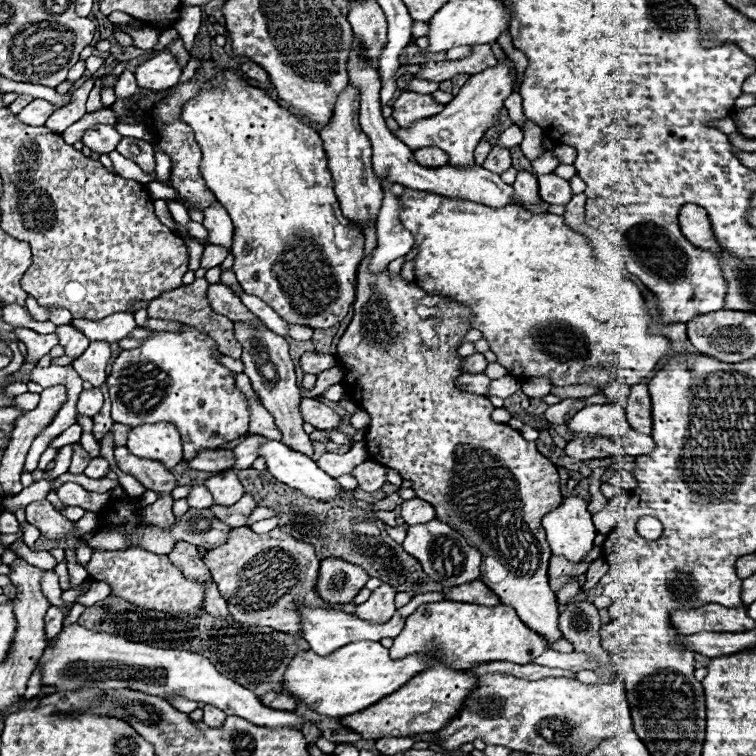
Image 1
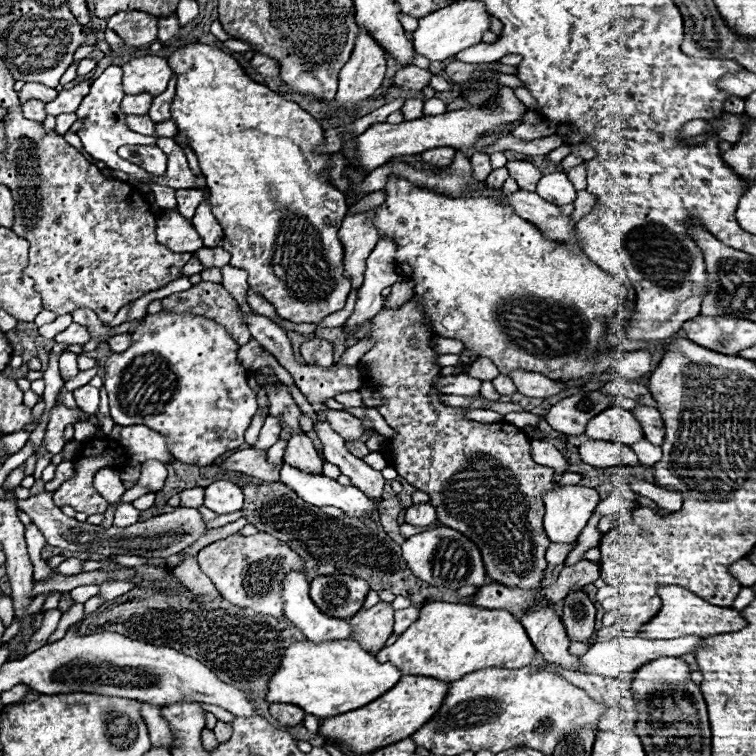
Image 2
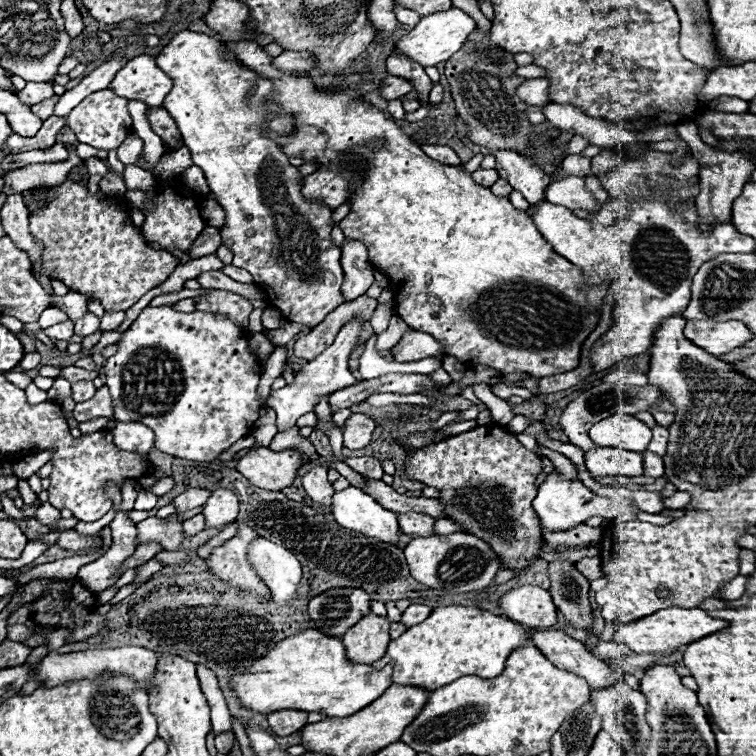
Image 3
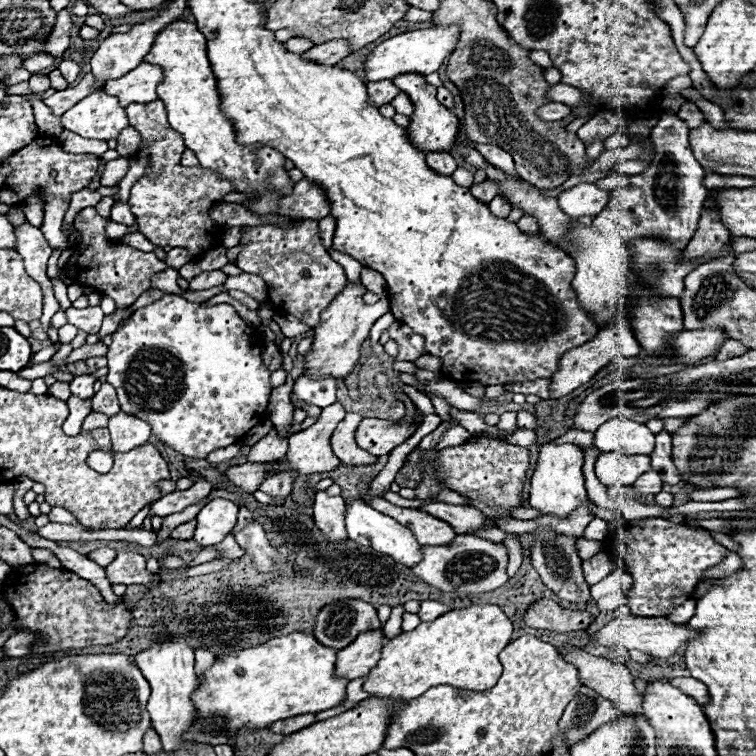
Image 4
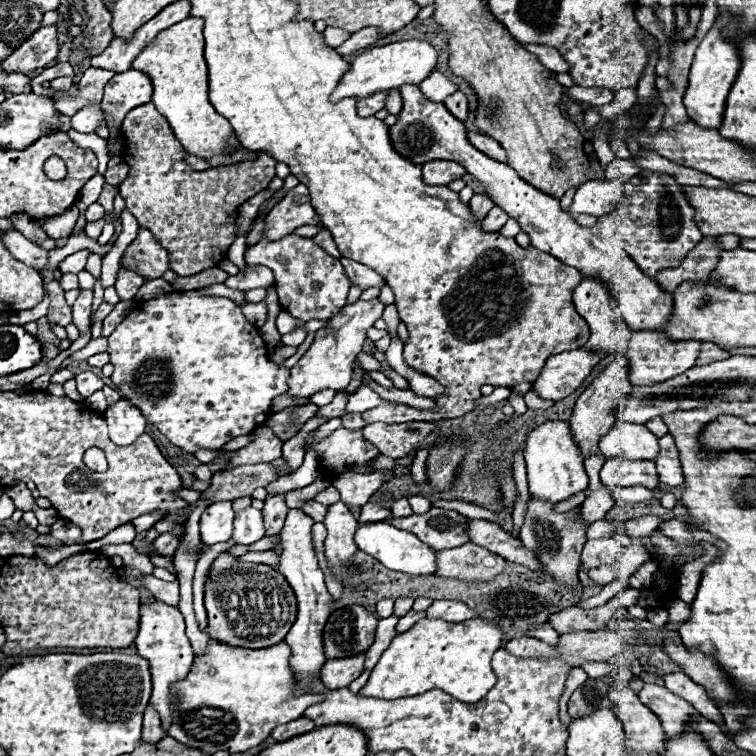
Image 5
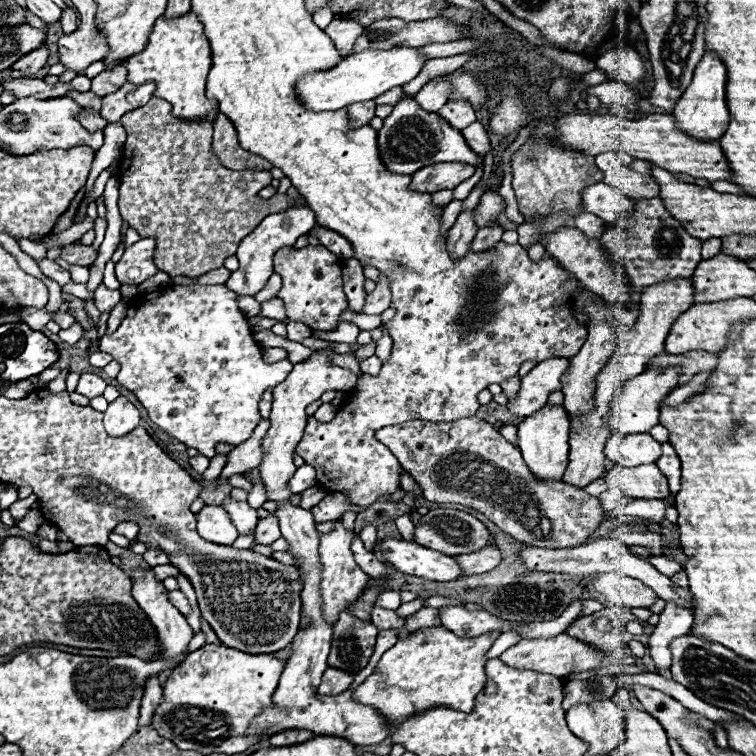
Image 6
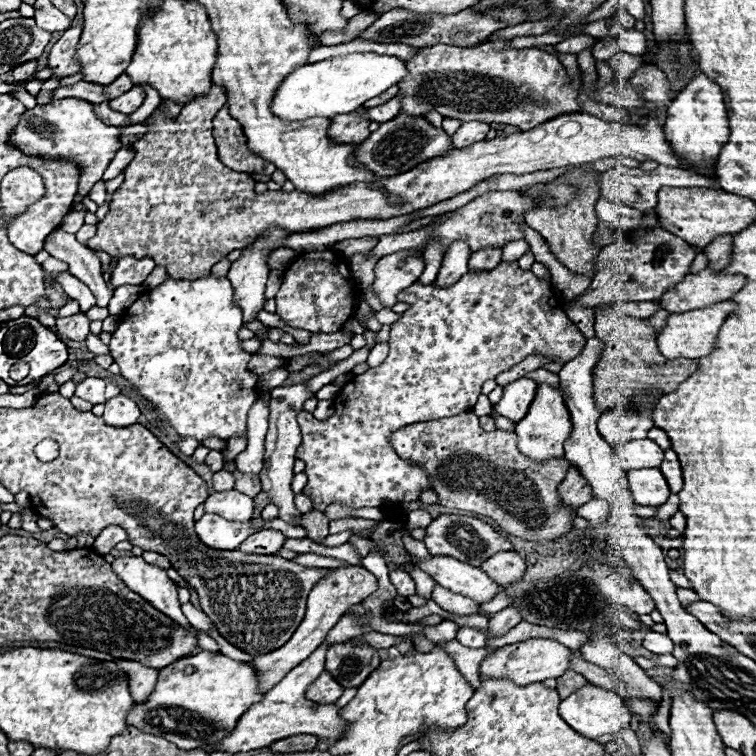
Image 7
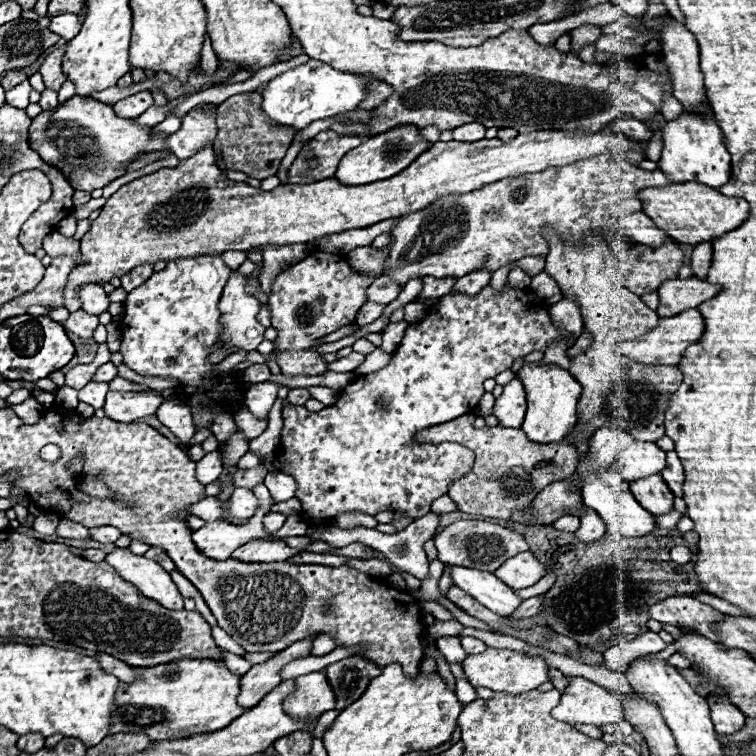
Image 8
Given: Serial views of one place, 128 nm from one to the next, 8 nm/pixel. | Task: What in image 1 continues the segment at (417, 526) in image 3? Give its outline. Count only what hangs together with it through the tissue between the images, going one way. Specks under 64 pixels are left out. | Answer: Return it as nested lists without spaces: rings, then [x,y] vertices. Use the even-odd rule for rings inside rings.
[[[422,498],[404,500],[404,502],[400,504],[400,516],[402,516],[402,520],[404,520],[408,526],[424,524],[424,522],[436,518],[432,504],[428,504],[428,502],[422,500]]]

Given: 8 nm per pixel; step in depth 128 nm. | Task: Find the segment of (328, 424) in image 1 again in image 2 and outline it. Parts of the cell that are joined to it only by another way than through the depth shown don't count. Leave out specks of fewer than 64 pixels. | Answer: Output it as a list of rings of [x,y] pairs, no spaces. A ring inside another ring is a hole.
[[[324,408],[320,412],[326,422],[334,428],[334,432],[338,432],[344,440],[354,440],[358,438],[362,432],[364,432],[364,424],[360,418],[344,412],[344,410],[330,410],[330,408]]]

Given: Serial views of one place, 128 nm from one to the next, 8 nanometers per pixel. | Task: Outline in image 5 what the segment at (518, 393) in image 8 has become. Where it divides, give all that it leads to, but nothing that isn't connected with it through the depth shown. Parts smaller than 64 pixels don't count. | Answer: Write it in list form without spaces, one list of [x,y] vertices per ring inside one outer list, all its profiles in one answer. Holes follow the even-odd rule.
[[[584,348],[550,356],[538,380],[532,384],[532,390],[544,400],[562,400],[584,382],[602,358],[602,352]]]

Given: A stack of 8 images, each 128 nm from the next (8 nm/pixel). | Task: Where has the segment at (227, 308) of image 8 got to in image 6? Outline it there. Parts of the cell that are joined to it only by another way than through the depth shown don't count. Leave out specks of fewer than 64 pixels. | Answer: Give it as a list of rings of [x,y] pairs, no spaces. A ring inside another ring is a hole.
[[[290,206],[290,208],[286,208],[286,212],[276,212],[276,214],[266,216],[258,224],[258,228],[254,228],[254,232],[248,234],[240,242],[238,252],[236,252],[238,260],[240,260],[240,268],[236,272],[232,272],[226,286],[242,296],[254,296],[256,292],[260,292],[266,286],[268,278],[272,276],[272,256],[274,256],[276,248],[292,246],[298,240],[298,236],[308,234],[314,226],[316,226],[316,216],[306,206]]]

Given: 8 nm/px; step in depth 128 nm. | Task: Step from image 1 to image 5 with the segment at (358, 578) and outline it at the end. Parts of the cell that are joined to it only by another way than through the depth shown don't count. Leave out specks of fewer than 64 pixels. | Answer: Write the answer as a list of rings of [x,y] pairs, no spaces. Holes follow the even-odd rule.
[[[360,604],[334,610],[324,626],[326,658],[346,658],[366,652],[374,642],[378,618]]]

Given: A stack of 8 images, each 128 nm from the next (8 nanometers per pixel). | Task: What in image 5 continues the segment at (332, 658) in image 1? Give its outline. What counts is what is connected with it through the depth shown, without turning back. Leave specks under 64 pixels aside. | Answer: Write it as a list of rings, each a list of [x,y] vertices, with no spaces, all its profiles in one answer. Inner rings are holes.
[[[212,642],[204,656],[196,658],[190,674],[172,686],[180,694],[168,736],[190,748],[202,748],[208,754],[226,750],[228,754],[244,752],[258,746],[280,724],[296,720],[306,708],[324,700],[322,694],[304,692],[294,696],[298,682],[290,668],[290,648],[278,642],[270,648],[236,648]],[[206,708],[220,710],[218,718],[206,718]],[[202,710],[202,714],[192,714]]]

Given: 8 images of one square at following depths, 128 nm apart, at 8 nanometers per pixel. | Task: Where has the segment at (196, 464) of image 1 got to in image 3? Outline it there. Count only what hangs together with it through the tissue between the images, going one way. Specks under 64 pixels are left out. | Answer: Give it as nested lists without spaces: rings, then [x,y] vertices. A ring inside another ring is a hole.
[[[254,448],[236,462],[236,470],[258,488],[282,490],[292,484],[302,460],[310,458],[298,450],[272,452],[270,448]]]

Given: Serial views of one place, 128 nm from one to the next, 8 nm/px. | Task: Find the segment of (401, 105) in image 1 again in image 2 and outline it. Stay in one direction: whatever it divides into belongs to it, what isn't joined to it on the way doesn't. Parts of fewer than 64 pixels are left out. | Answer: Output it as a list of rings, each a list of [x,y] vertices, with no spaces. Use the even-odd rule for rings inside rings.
[[[412,98],[412,100],[406,100],[402,104],[402,114],[404,114],[404,120],[416,120],[418,116],[424,116],[424,102],[418,100],[418,98]]]

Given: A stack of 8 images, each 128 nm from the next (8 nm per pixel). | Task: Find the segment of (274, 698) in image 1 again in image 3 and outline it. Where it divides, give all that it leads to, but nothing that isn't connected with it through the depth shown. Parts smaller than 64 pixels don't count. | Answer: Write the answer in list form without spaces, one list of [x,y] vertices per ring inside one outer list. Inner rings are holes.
[[[286,710],[286,712],[270,712],[268,714],[268,722],[270,722],[270,730],[276,736],[290,736],[298,730],[302,730],[306,726],[306,712],[294,712],[294,710]]]

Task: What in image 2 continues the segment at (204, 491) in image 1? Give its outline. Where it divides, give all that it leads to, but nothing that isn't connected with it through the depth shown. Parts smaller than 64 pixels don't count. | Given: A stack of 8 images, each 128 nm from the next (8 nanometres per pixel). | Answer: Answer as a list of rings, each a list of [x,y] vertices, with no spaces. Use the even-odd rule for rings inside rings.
[[[190,488],[182,492],[180,506],[184,508],[200,508],[204,504],[204,488]]]

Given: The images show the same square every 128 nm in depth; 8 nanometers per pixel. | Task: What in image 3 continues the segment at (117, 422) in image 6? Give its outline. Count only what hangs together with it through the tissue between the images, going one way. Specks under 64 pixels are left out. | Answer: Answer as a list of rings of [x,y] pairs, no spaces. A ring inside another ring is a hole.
[[[118,422],[112,436],[114,444],[126,452],[148,454],[154,448],[154,432],[142,422]]]

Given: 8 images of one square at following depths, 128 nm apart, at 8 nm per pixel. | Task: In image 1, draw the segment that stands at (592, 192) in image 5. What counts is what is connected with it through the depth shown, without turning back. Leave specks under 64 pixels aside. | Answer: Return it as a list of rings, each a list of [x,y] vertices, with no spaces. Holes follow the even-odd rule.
[[[556,174],[538,176],[538,184],[540,184],[540,198],[546,200],[548,204],[568,204],[572,198],[568,180]]]

